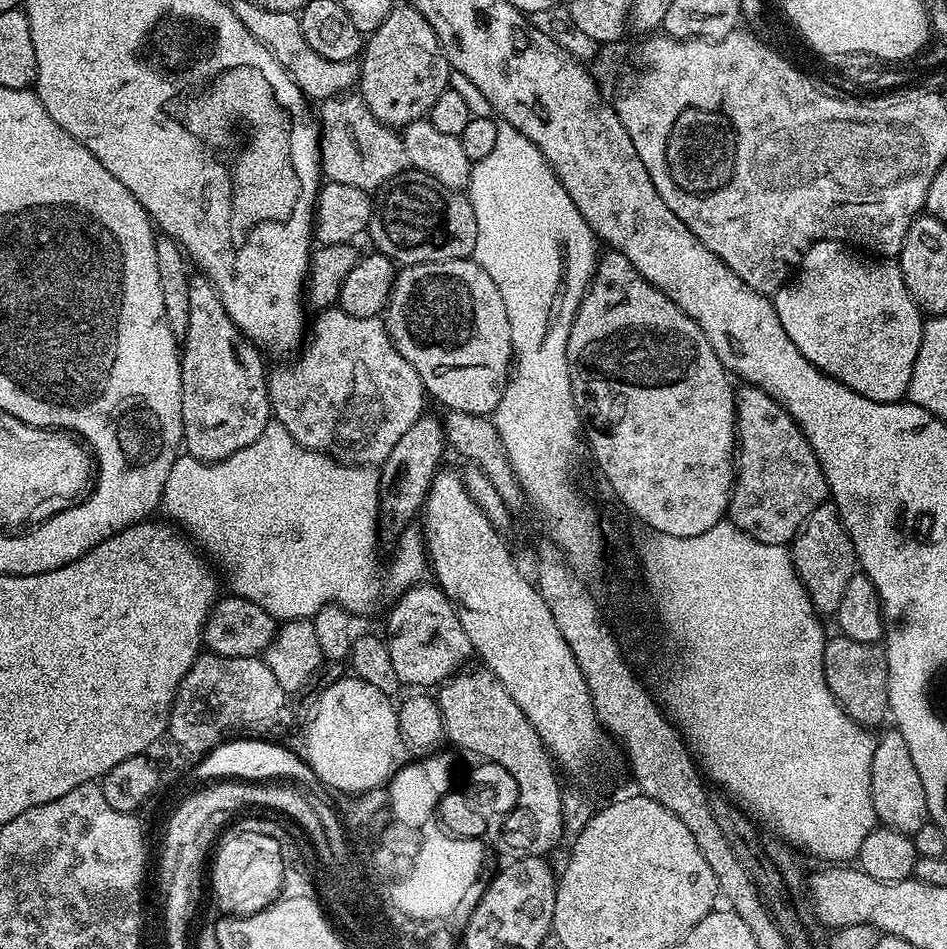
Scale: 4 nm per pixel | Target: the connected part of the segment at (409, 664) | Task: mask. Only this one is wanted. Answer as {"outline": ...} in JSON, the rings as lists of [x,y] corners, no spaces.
{"outline":[[[421,582],[413,587],[407,588],[404,592],[395,597],[396,605],[388,616],[388,636],[386,643],[388,653],[393,662],[394,670],[398,674],[401,685],[413,684],[413,689],[428,690],[428,687],[439,686],[445,680],[456,675],[465,667],[468,659],[473,659],[474,653],[470,637],[466,630],[462,630],[462,622],[456,613],[456,606],[449,600],[448,595],[435,583]]]}

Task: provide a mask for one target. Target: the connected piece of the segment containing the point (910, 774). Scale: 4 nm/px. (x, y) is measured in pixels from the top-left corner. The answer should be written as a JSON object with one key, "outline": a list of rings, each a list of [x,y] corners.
{"outline":[[[889,730],[883,737],[877,739],[874,750],[874,775],[873,787],[875,809],[877,817],[881,819],[883,827],[892,828],[895,832],[907,832],[914,834],[930,820],[928,807],[926,806],[926,790],[922,788],[922,778],[918,776],[918,766],[914,766],[914,758],[911,757],[910,746],[906,744],[906,738],[895,730]]]}

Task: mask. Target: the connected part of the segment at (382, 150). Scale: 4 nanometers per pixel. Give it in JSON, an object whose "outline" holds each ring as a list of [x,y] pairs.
{"outline":[[[360,95],[332,96],[319,108],[320,171],[331,183],[376,190],[409,167],[401,133],[380,124]]]}

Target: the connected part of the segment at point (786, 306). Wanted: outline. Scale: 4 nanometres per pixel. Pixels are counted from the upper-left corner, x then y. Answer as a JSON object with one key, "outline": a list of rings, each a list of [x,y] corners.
{"outline":[[[843,240],[814,242],[814,246],[810,246],[810,250],[806,250],[800,267],[796,269],[788,283],[774,293],[774,303],[778,310],[778,318],[782,318],[782,330],[786,330],[786,334],[790,334],[790,342],[794,342],[794,346],[798,346],[798,350],[802,350],[802,354],[810,362],[814,362],[814,366],[821,368],[827,376],[832,376],[838,382],[850,386],[850,390],[879,404],[894,404],[907,397],[910,378],[914,374],[914,358],[918,358],[918,346],[922,342],[925,317],[913,302],[911,294],[906,290],[906,282],[900,273],[899,263],[885,262],[880,258],[869,258],[867,255],[853,250]]]}

